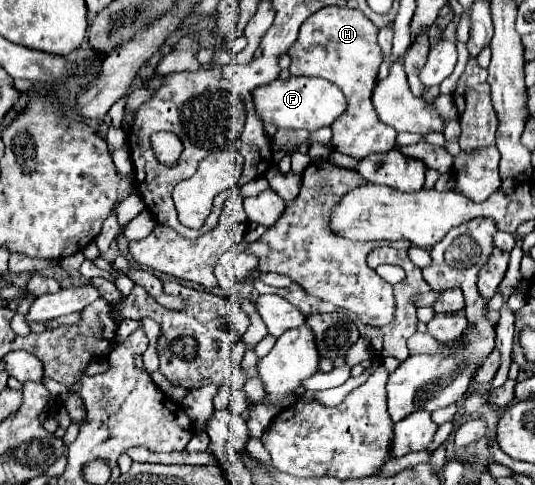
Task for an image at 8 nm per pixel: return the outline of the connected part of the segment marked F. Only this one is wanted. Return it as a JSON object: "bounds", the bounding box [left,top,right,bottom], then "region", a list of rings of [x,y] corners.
{"bounds":[253,77,347,133],"region":[[[277,77],[275,81],[257,87],[253,93],[253,103],[257,117],[267,125],[275,125],[277,129],[307,129],[309,133],[331,125],[345,109],[347,109],[347,99],[343,91],[319,77],[289,77],[281,79]]]}

